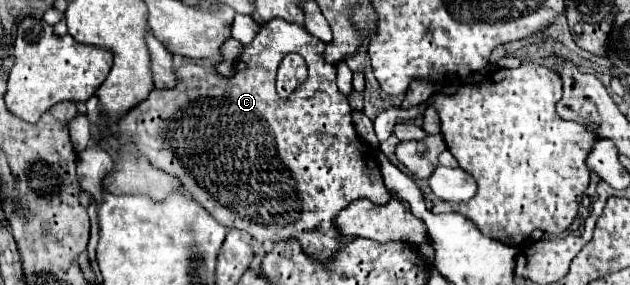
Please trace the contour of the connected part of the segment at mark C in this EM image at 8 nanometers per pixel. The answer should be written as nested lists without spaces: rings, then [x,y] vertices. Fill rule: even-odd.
[[[271,20],[271,22],[263,24],[261,30],[259,30],[259,34],[253,38],[253,42],[247,44],[247,46],[243,48],[243,52],[241,52],[241,56],[239,56],[239,68],[235,70],[235,76],[233,76],[233,78],[223,78],[223,76],[219,76],[219,74],[215,72],[215,66],[211,68],[211,66],[203,66],[203,64],[197,64],[197,62],[187,62],[185,66],[177,68],[177,78],[179,78],[177,86],[175,86],[173,90],[153,90],[145,102],[141,102],[137,108],[133,108],[129,114],[125,114],[125,116],[119,120],[117,128],[119,128],[119,132],[121,132],[121,138],[115,138],[115,136],[107,134],[107,142],[111,144],[111,148],[113,148],[115,152],[119,150],[119,146],[121,146],[123,142],[133,142],[133,144],[139,148],[139,152],[143,152],[145,156],[149,156],[149,160],[151,160],[157,168],[161,168],[161,170],[167,172],[167,174],[173,174],[173,176],[181,178],[183,188],[185,188],[185,190],[187,190],[187,192],[189,192],[189,194],[191,194],[191,196],[193,196],[193,198],[217,220],[217,222],[221,222],[223,226],[245,230],[245,232],[249,232],[257,242],[271,242],[271,244],[275,244],[275,242],[285,242],[285,240],[289,240],[289,238],[295,238],[295,240],[301,244],[303,252],[305,252],[309,258],[315,258],[317,262],[327,264],[329,258],[333,258],[333,256],[337,254],[339,246],[345,242],[345,240],[343,240],[343,234],[337,230],[337,226],[335,226],[335,222],[333,222],[333,220],[337,218],[337,214],[339,214],[343,208],[347,208],[351,202],[359,200],[359,198],[367,198],[367,200],[371,200],[371,202],[375,202],[375,204],[387,204],[387,202],[391,200],[391,192],[389,192],[389,190],[385,188],[385,184],[383,184],[381,170],[379,170],[375,158],[371,158],[371,156],[375,156],[373,148],[371,148],[367,142],[363,142],[363,140],[359,138],[359,134],[355,132],[355,126],[353,126],[353,120],[351,120],[351,106],[349,106],[349,100],[339,92],[337,82],[335,82],[335,78],[337,78],[337,68],[331,66],[329,62],[325,62],[323,52],[325,52],[325,44],[323,44],[319,38],[311,36],[303,26],[291,24],[291,22],[285,22],[285,20]],[[289,52],[297,52],[297,54],[301,54],[301,56],[305,58],[305,62],[307,62],[307,66],[309,66],[308,78],[291,94],[291,96],[289,96],[289,98],[281,98],[281,96],[277,94],[277,90],[275,90],[275,76],[277,76],[279,62],[281,62]]]

